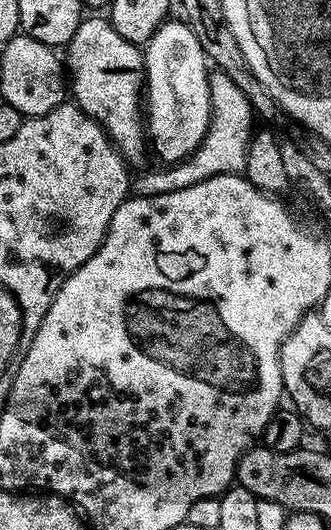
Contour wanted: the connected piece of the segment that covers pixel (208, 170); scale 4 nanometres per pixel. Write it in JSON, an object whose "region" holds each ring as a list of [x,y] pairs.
{"region":[[[219,73],[208,76],[210,89],[210,125],[206,129],[206,137],[200,142],[199,149],[182,162],[169,166],[164,171],[148,171],[140,179],[138,193],[142,197],[154,197],[162,193],[174,193],[178,189],[186,189],[190,185],[198,185],[210,177],[219,175],[238,175],[246,165],[248,143],[254,134],[254,112],[250,101],[246,101],[246,93],[230,81],[230,77]]]}

